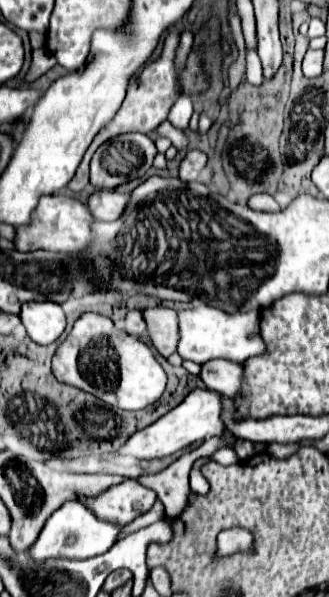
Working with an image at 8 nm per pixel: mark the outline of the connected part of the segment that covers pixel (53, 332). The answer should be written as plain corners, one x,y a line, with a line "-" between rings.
28,301
22,305
20,319
28,331
28,337
38,345
54,343
66,329
66,315
58,303
52,301

